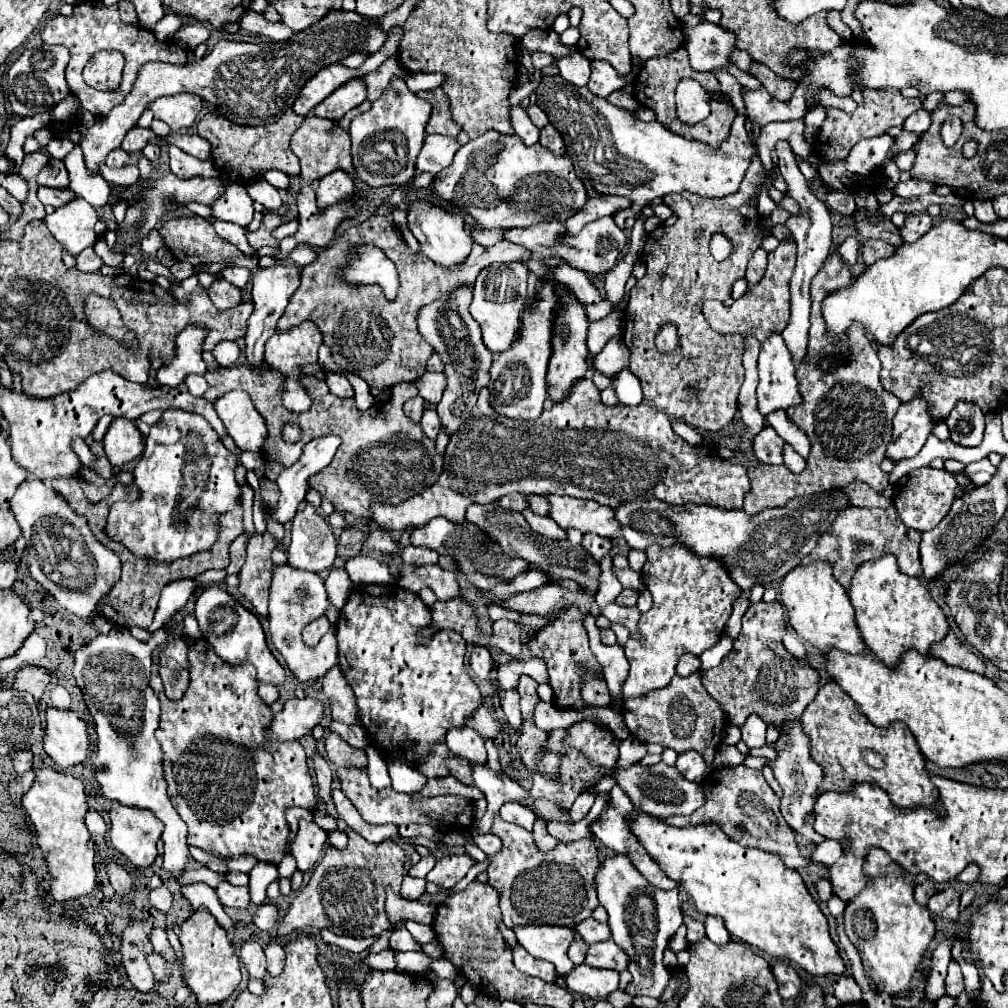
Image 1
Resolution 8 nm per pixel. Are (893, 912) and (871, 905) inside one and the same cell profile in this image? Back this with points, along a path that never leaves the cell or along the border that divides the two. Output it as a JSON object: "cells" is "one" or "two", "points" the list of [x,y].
{"cells":"one","points":[[881,911]]}

